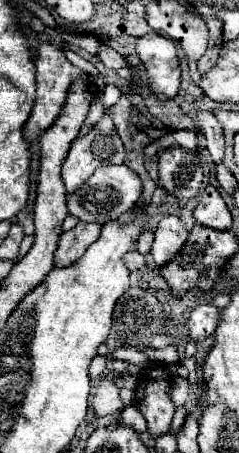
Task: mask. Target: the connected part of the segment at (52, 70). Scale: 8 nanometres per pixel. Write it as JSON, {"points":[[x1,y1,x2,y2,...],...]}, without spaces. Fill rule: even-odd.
{"points":[[46,42,40,46,38,58,36,58,36,70,38,70,38,72,36,72,36,78,38,78,38,96,36,96,36,104,34,104,34,108,32,108,32,116,28,118,28,122,26,122,26,126,24,126,24,136,26,136,28,140,38,138,46,128,52,126,52,122,56,120,56,116,58,116,60,110,62,110,62,104,64,104,64,100,66,100,70,82,72,82,74,78,86,80,86,72,84,72,84,70,76,68,74,64,70,64,70,62,66,60,66,56,64,56,58,48,50,46,50,44,46,44]]}

